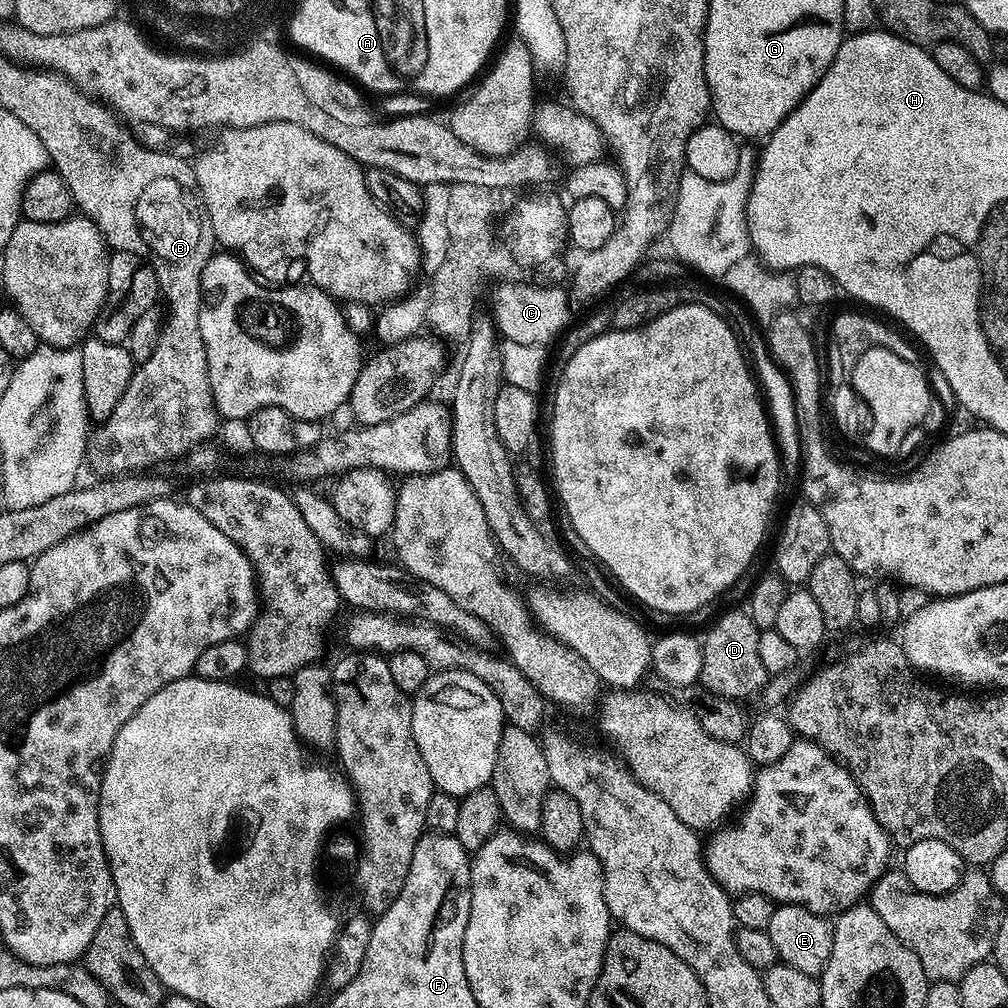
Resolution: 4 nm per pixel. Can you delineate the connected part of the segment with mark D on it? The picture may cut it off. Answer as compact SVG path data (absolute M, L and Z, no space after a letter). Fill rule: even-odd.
M747 611L728 612L712 624L712 629L702 636L702 670L699 683L708 692L733 702L744 702L747 696L760 692L770 680L766 666L758 654L761 629L754 626Z

